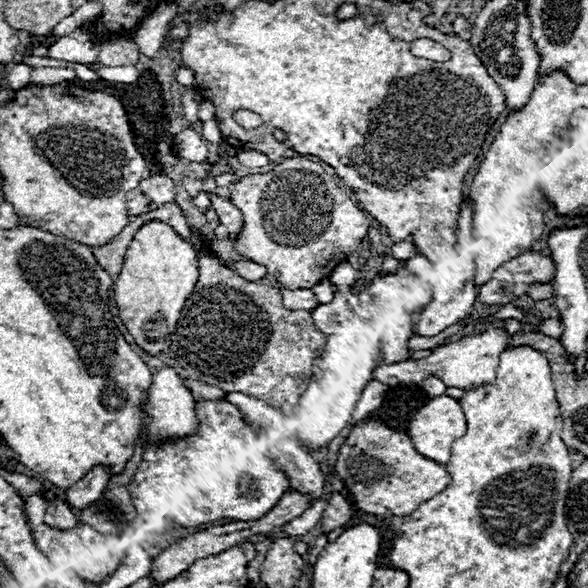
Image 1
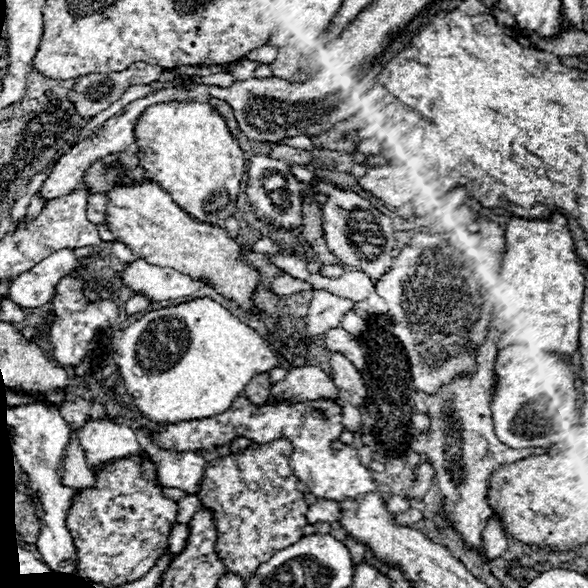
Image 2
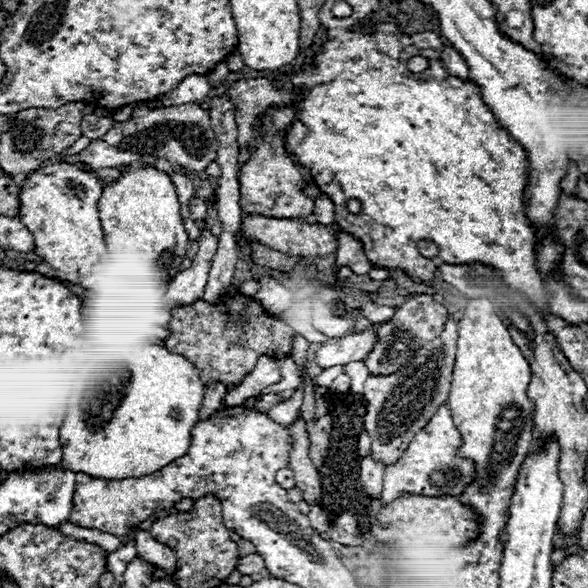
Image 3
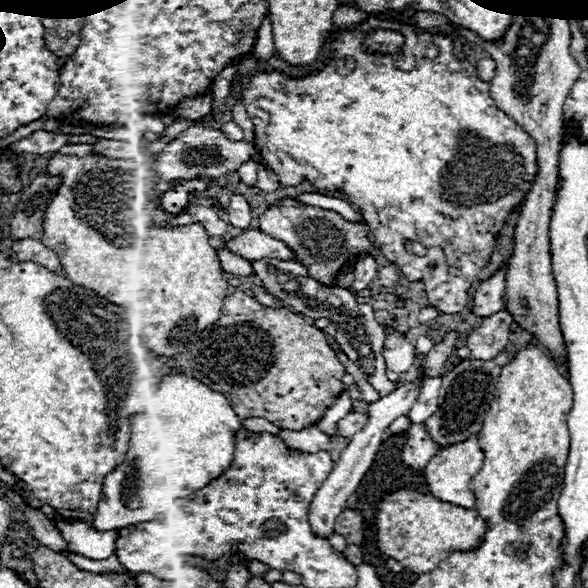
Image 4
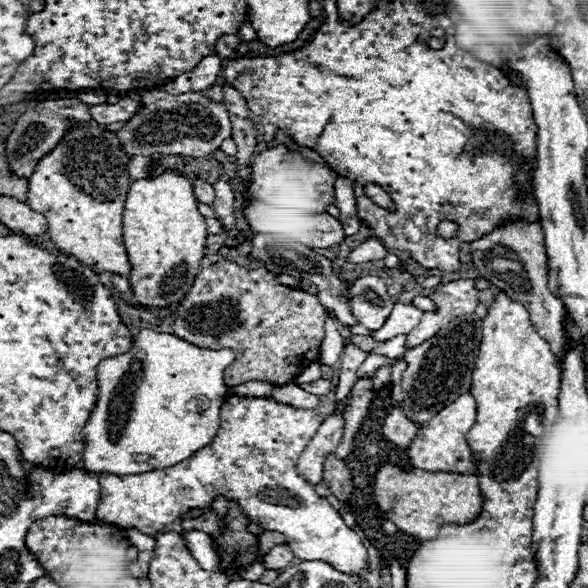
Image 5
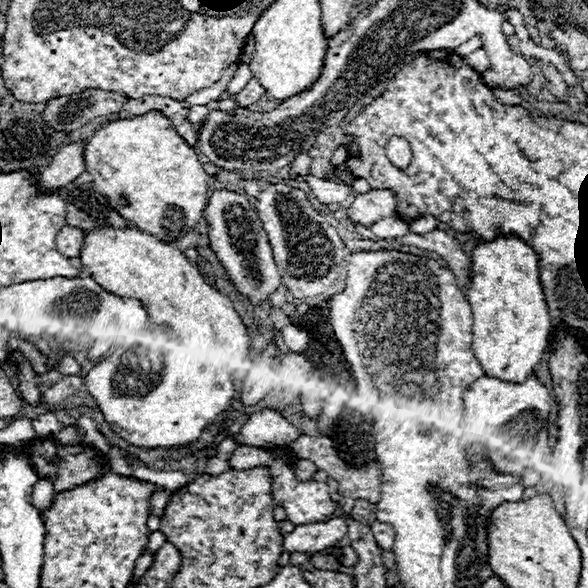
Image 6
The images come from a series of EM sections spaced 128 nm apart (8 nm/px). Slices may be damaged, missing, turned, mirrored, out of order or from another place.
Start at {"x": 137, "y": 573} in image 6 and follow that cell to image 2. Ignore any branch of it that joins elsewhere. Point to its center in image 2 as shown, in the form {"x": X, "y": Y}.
{"x": 178, "y": 538}

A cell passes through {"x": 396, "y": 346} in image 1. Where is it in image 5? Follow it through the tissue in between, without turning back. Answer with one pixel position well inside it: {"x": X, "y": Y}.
{"x": 370, "y": 303}

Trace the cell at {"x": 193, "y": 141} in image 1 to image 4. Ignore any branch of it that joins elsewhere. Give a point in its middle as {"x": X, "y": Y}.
{"x": 240, "y": 212}

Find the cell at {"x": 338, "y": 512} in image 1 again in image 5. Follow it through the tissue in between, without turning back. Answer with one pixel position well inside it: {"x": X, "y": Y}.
{"x": 337, "y": 477}

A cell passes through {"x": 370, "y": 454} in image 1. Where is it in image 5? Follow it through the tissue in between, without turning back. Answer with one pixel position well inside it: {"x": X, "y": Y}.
{"x": 420, "y": 503}

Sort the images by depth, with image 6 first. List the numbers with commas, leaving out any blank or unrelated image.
6, 2, 3, 5, 4, 1

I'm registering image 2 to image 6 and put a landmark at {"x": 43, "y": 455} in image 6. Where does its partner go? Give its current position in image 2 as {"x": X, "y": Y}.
{"x": 70, "y": 423}

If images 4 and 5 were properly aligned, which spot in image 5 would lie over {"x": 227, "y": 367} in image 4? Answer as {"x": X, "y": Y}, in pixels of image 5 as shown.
{"x": 210, "y": 332}

